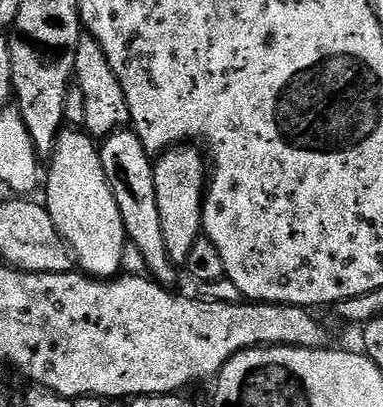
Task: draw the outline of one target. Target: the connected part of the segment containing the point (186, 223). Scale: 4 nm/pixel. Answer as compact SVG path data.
M179 145L161 152L153 160L153 164L156 209L160 209L160 230L164 233L164 249L168 251L171 262L175 265L185 265L189 250L203 234L202 200L208 186L208 163L197 146Z

